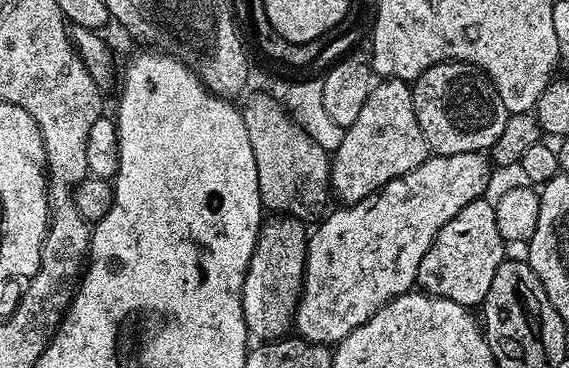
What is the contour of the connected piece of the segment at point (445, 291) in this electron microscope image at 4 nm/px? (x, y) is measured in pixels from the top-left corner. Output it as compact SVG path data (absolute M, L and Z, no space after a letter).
M484 196L475 198L436 233L434 244L430 244L426 256L422 256L422 264L418 264L419 289L426 294L454 300L454 304L479 307L486 292L490 292L494 272L498 272L506 260L504 249L506 243L498 232L493 203Z

